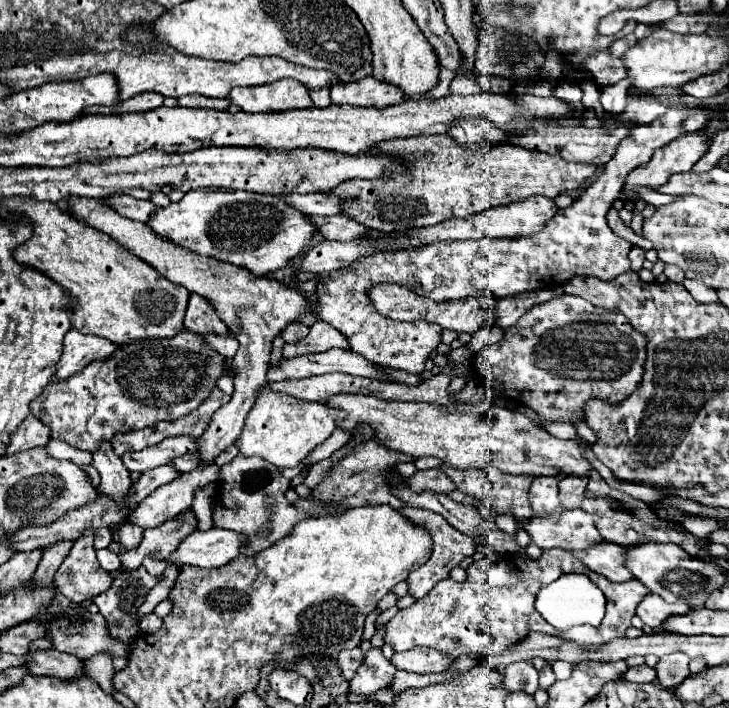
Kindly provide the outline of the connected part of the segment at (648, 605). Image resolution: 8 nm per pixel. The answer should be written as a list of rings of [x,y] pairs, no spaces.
[[[649,593],[649,597],[645,595],[643,601],[637,605],[637,617],[653,627],[653,629],[659,629],[663,625],[663,621],[669,617],[669,615],[677,615],[677,613],[683,613],[683,611],[689,611],[689,607],[683,603],[683,601],[677,601],[677,603],[665,603],[657,593]]]

